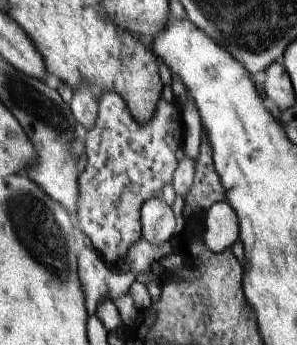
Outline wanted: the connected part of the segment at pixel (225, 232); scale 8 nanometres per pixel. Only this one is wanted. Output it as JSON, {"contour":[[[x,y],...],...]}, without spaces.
{"contour":[[[227,201],[213,203],[205,213],[203,241],[213,253],[221,253],[239,239],[239,225],[233,207]]]}

